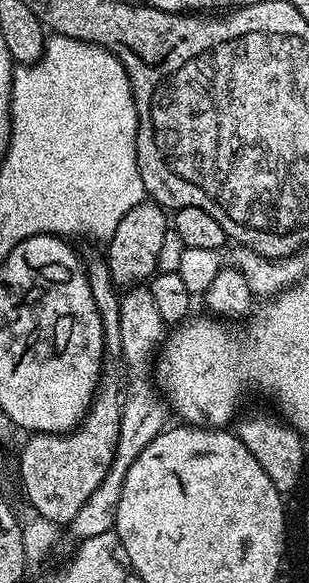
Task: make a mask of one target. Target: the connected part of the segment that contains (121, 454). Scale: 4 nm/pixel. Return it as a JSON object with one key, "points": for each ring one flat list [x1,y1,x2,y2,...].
{"points":[[137,380,132,385,131,392,128,395,126,392,119,422,119,427,125,427,125,433,119,433,117,437,113,465,109,465,109,473,105,473,101,485,97,485,97,493,93,493,93,497,89,497,85,505,81,505,81,513,77,513,77,517,73,517,73,521,69,524,69,531,76,535,76,540,82,541,89,537,97,537,114,528,117,501,121,499,121,485,125,483,125,473,129,465,133,465,133,461,141,457,145,445,153,442,168,426,167,415,169,419,169,408,166,402,157,394,156,388,152,384,150,387,145,380]]}

